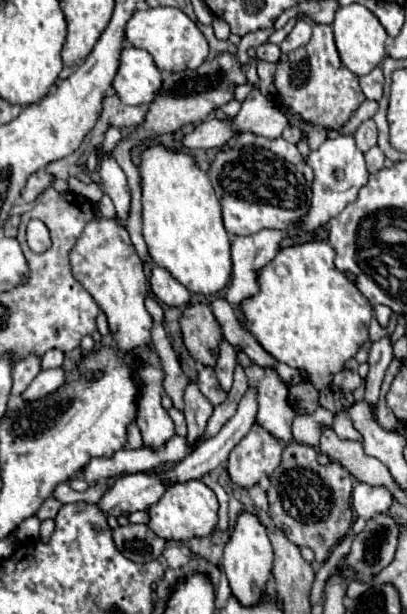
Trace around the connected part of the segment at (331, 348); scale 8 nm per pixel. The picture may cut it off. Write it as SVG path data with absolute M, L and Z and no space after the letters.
M306 242L280 250L276 258L260 270L258 276L260 292L244 300L242 310L248 322L248 330L258 338L262 348L272 354L278 362L284 362L292 368L302 368L310 374L310 382L322 390L332 384L334 374L338 374L344 364L354 358L358 348L368 340L368 326L374 316L372 304L358 292L354 276L348 272L338 272L334 266L334 248L328 242Z

